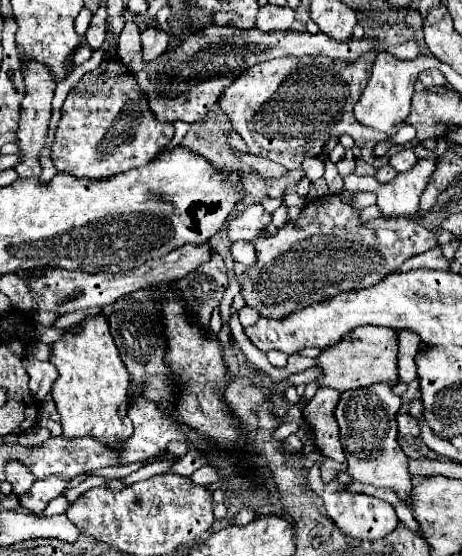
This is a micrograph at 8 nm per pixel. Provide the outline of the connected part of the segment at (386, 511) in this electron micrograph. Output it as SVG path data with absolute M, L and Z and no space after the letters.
M316 464L308 470L308 476L310 476L308 484L310 484L312 492L318 494L324 500L328 516L336 522L336 526L346 536L356 538L356 540L380 540L398 526L398 516L396 516L394 508L388 502L384 502L380 498L374 498L374 496L366 496L366 494L352 494L340 482L324 484L322 478L320 478L320 468Z

